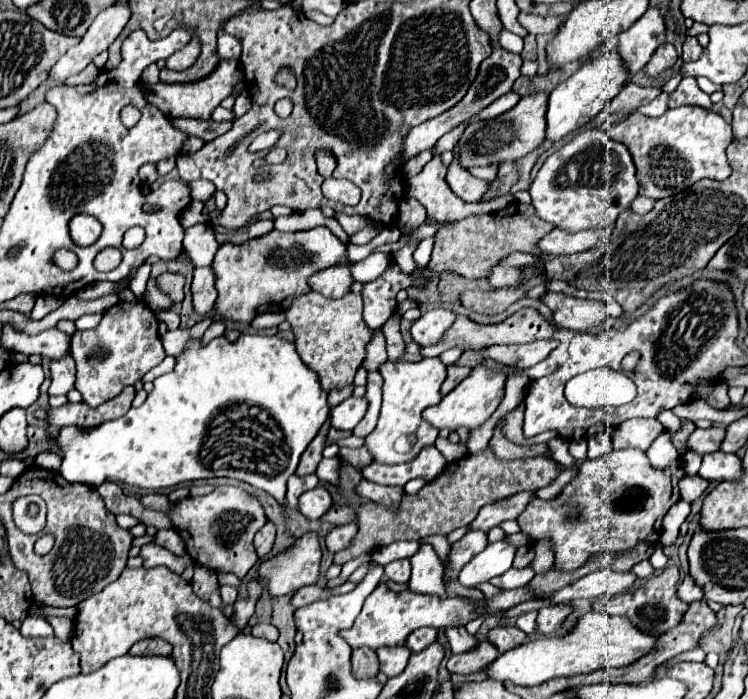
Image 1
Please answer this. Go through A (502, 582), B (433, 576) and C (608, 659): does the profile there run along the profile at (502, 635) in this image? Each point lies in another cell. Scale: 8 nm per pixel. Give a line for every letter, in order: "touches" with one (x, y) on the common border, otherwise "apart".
A: apart
B: apart
C: touches (514, 647)

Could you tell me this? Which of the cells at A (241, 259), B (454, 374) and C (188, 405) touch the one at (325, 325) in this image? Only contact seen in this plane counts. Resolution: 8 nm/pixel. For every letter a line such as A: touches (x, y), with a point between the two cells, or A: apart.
A: touches (295, 299)
B: apart
C: touches (310, 370)

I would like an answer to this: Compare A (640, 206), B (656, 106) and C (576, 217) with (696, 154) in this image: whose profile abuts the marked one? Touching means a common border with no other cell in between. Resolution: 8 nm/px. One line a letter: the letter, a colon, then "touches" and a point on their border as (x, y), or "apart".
A: touches (647, 196)
B: touches (651, 116)
C: touches (631, 155)

